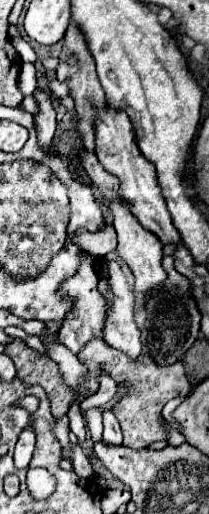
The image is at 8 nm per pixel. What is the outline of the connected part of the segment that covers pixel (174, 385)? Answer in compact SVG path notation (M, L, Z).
M93 339L87 343L87 347L79 353L79 359L89 367L89 379L87 379L87 387L91 389L91 393L97 389L97 383L95 383L95 375L101 373L101 371L107 371L117 383L129 383L129 393L125 399L117 401L111 409L115 409L117 413L117 419L121 423L121 429L123 429L123 443L127 447L133 447L133 449L145 449L149 447L151 443L155 441L163 441L167 439L167 429L165 425L161 423L163 415L163 407L167 401L175 399L175 397L187 397L189 391L191 391L191 385L185 377L185 367L183 363L173 363L171 367L157 367L157 363L153 363L147 355L141 355L135 361L131 361L125 353L109 347L103 339Z

